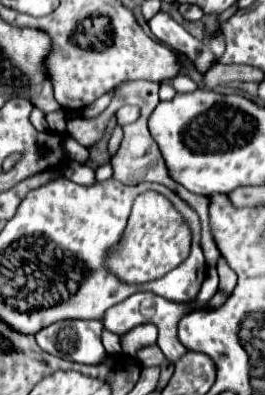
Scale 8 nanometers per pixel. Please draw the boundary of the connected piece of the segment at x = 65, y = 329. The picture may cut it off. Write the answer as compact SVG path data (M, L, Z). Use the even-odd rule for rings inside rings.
M59 321L43 327L35 339L47 353L75 363L101 365L107 357L107 351L101 349L99 321Z

